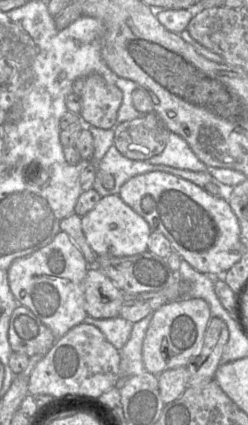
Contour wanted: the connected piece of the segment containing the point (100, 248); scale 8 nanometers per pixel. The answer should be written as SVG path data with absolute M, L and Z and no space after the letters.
M118 195L102 197L95 207L81 217L86 241L97 256L127 257L148 251L151 229L148 223Z

